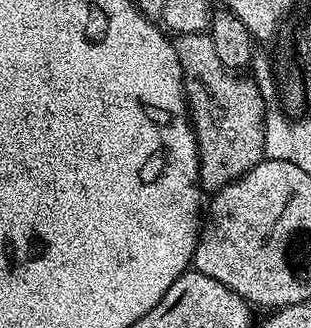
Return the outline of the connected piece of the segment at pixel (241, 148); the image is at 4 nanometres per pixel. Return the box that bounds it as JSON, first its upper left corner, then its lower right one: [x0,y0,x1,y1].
[175,33,267,192]

